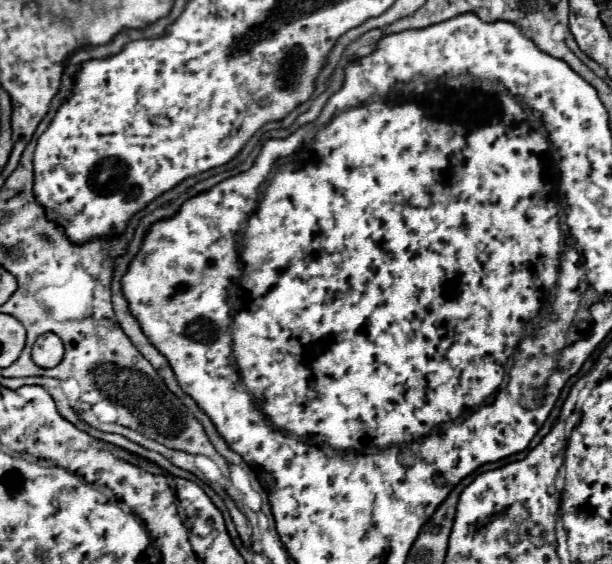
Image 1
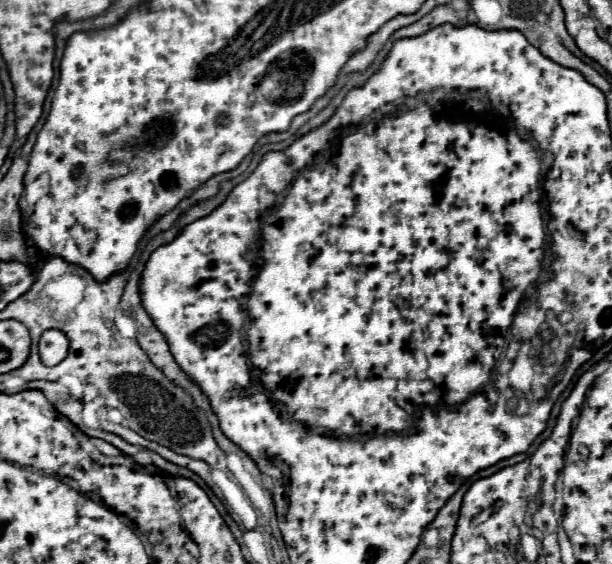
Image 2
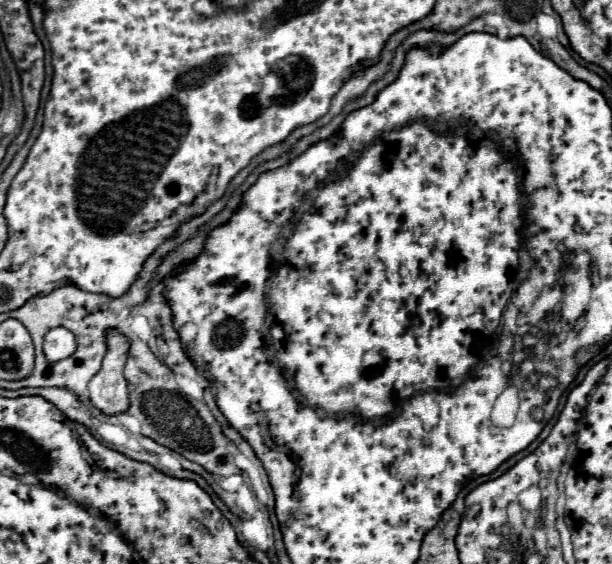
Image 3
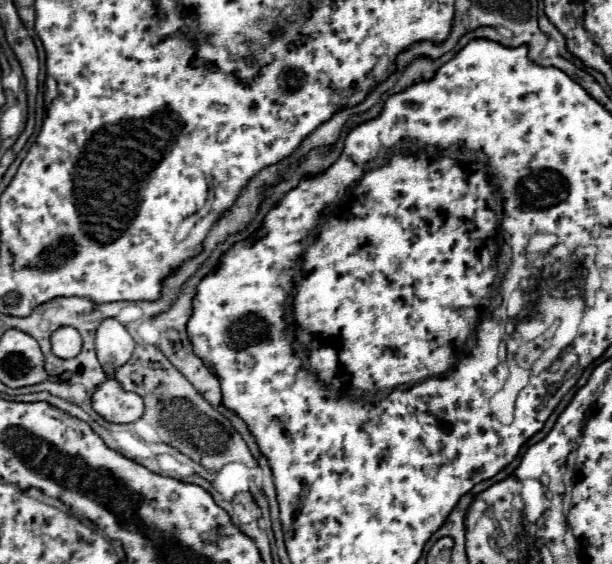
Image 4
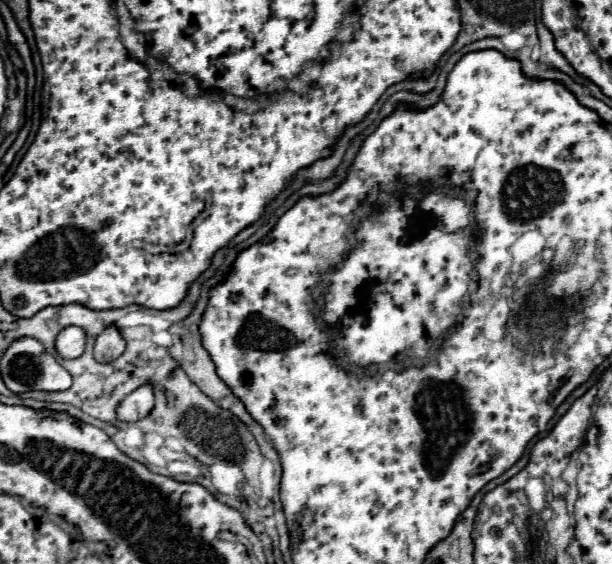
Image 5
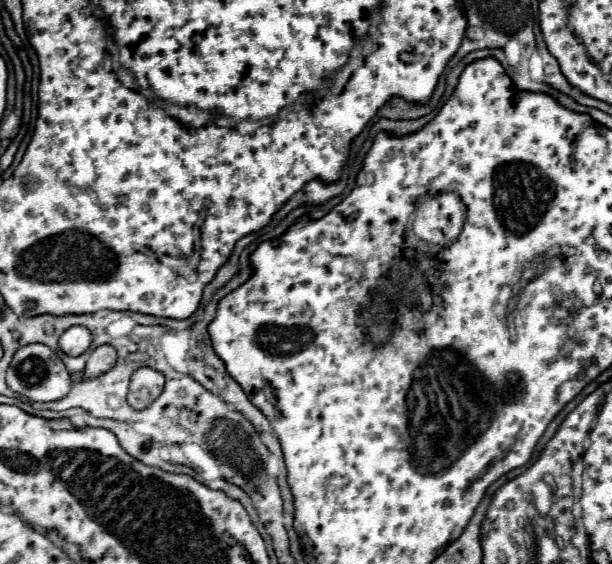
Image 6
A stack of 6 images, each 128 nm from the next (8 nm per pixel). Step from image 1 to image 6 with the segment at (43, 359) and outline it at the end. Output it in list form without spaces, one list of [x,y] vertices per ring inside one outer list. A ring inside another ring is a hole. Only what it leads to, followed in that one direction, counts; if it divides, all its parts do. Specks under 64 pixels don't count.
[[[72,326],[60,336],[60,350],[68,356],[80,356],[90,348],[92,334],[84,326]]]

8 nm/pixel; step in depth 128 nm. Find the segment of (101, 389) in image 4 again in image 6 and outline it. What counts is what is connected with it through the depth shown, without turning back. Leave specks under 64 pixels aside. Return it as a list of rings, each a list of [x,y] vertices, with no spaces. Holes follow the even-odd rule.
[[[140,368],[130,378],[128,402],[132,408],[142,410],[160,396],[162,388],[164,388],[164,376],[160,372],[150,368]]]

